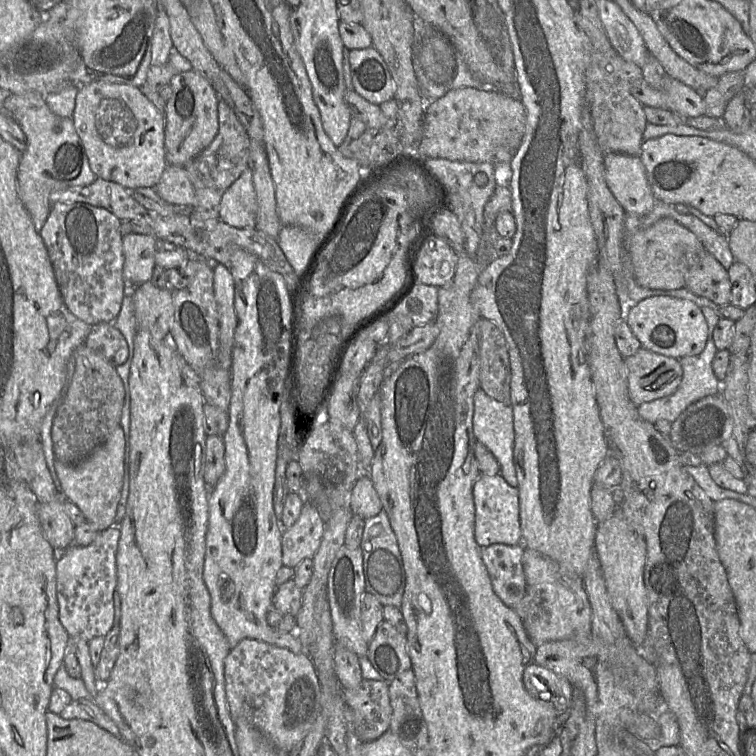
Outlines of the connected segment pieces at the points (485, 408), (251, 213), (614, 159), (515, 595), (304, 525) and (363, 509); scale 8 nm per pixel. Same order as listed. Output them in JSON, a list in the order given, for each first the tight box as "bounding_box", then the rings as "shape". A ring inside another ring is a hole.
[{"bounding_box":[473,389,518,489],"shape":[[[482,389],[474,395],[473,430],[481,442],[496,458],[500,475],[518,489],[514,465],[515,430],[512,406],[489,397]]]},{"bounding_box":[219,166,258,228],"shape":[[[248,166],[224,192],[219,220],[237,228],[255,228],[258,204],[252,170]]]},{"bounding_box":[605,152,655,214],"shape":[[[605,152],[606,183],[627,214],[649,214],[655,203],[646,169],[639,156]]]},{"bounding_box":[482,544,525,608],"shape":[[[493,544],[482,548],[482,560],[492,588],[502,602],[514,608],[525,595],[524,546]]]},{"bounding_box":[282,501,326,569],"shape":[[[306,501],[295,524],[283,529],[282,563],[295,569],[304,559],[313,558],[318,551],[326,521],[315,504]]]},{"bounding_box":[348,475,382,520],"shape":[[[369,475],[361,476],[354,484],[349,498],[348,507],[353,516],[367,520],[378,515],[382,503]]]}]

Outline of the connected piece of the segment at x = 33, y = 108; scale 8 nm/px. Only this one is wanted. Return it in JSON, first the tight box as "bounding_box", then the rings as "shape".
{"bounding_box":[4,92,97,234],"shape":[[[38,92],[11,94],[5,99],[4,106],[6,113],[14,118],[26,135],[27,148],[21,152],[17,173],[18,195],[32,219],[35,230],[40,234],[51,211],[50,194],[55,190],[89,185],[97,179],[97,176],[90,168],[89,159],[75,131],[72,117],[60,117],[54,114],[48,107],[45,96]]]}

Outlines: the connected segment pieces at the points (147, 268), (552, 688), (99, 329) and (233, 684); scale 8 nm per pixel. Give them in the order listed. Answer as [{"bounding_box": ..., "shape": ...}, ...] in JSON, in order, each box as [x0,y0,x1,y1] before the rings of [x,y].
[{"bounding_box":[122,233,155,286],"shape":[[[129,233],[122,237],[123,278],[127,284],[138,286],[151,280],[155,264],[154,235]]]},{"bounding_box":[523,661,572,712],"shape":[[[534,661],[523,673],[523,683],[530,695],[550,702],[556,711],[565,712],[572,701],[572,686],[569,681]]]},{"bounding_box":[84,323,129,367],"shape":[[[113,323],[92,326],[84,344],[99,352],[114,367],[124,364],[127,360],[129,352],[127,341]]]},{"bounding_box":[224,639,321,755],"shape":[[[243,639],[237,646],[230,650],[224,660],[224,681],[227,705],[233,722],[235,722],[236,718],[245,718],[249,723],[263,733],[279,751],[285,753],[286,755],[288,755],[292,749],[307,735],[321,712],[321,687],[313,662],[307,652],[294,653],[288,649],[268,644],[263,641]]]}]

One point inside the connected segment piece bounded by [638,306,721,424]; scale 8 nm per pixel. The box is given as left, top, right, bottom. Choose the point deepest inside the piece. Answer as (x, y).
(698, 380)

